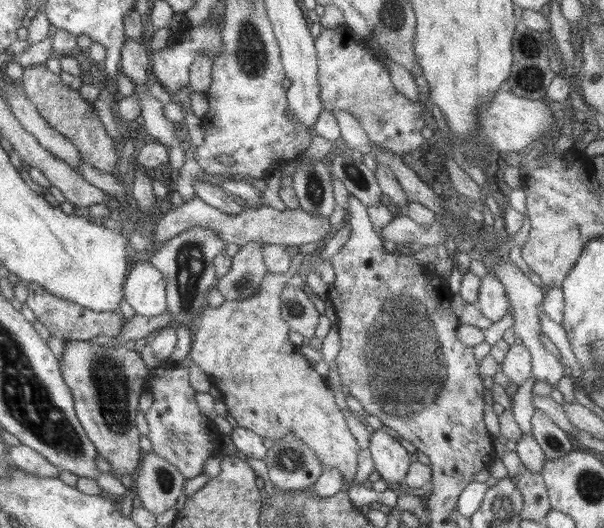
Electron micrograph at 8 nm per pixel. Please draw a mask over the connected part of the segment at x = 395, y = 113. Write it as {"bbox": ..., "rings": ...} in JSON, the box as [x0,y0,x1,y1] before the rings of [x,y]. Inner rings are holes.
{"bbox":[315,23,425,158],"rings":[[[343,23],[336,28],[324,28],[315,39],[315,47],[323,110],[349,112],[357,118],[373,144],[392,151],[400,158],[424,144],[424,137],[420,134],[425,126],[421,106],[396,91],[388,68],[381,61],[384,54],[368,38]]]}

